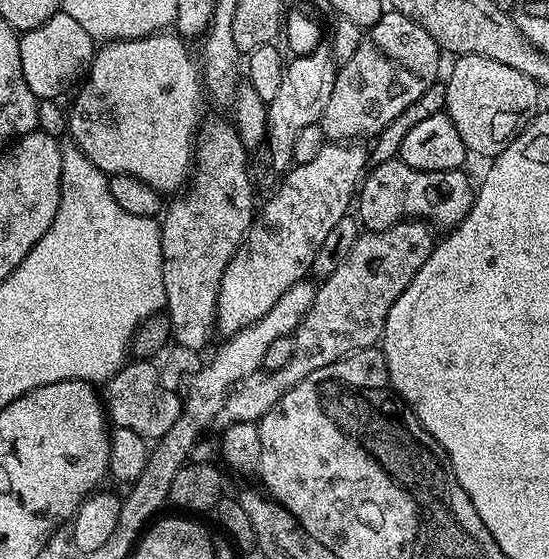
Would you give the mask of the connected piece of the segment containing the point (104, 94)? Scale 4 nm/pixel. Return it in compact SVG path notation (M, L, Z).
M161 31L128 41L109 41L95 50L92 66L79 86L80 94L73 99L68 113L71 144L83 151L94 167L109 175L134 175L162 195L172 195L185 188L194 164L194 142L202 124L200 100L204 97L200 69L188 45L175 32Z

